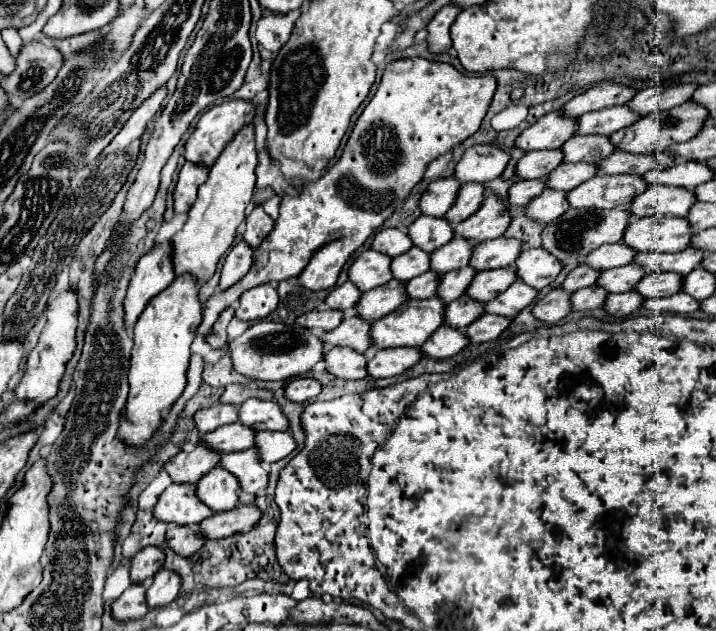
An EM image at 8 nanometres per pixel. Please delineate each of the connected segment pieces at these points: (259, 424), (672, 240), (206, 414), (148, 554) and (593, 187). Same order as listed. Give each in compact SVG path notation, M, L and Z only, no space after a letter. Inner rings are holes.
M250 398L240 406L240 422L258 430L290 430L290 422L274 400Z
M646 216L632 220L624 242L638 252L680 252L690 246L694 232L686 218Z
M214 404L212 408L204 408L196 412L194 422L200 432L214 432L224 424L232 424L238 420L238 406L234 404Z
M158 546L142 548L130 562L130 576L132 582L142 584L146 578L154 576L164 564L164 552Z
M596 174L588 182L568 192L568 202L572 208L630 208L632 200L648 190L644 176L616 174L600 176Z

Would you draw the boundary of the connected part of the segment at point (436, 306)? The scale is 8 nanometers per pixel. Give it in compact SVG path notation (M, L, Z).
M438 296L408 300L396 312L372 324L372 342L376 348L420 348L420 344L440 328L440 316L444 316L444 302Z

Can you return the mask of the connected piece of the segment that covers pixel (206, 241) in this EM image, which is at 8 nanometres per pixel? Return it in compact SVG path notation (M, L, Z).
M250 124L236 132L236 136L222 150L216 164L210 168L208 180L198 188L198 198L188 212L186 224L172 238L172 264L176 276L192 274L196 276L198 284L204 284L214 276L216 264L230 250L236 230L244 220L244 210L252 200L256 164L258 156L254 146L254 126Z

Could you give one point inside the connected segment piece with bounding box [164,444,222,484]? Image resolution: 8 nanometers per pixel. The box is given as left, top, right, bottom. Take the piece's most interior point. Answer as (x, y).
(186, 466)

